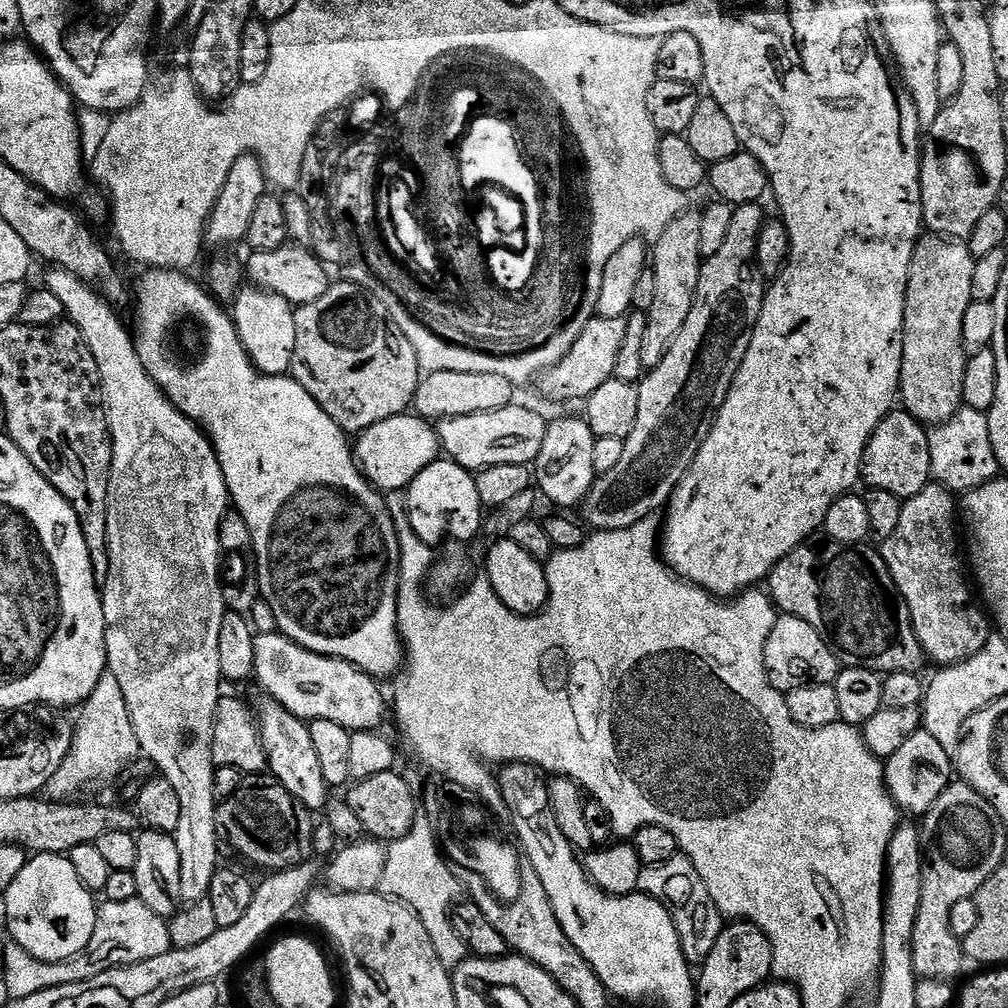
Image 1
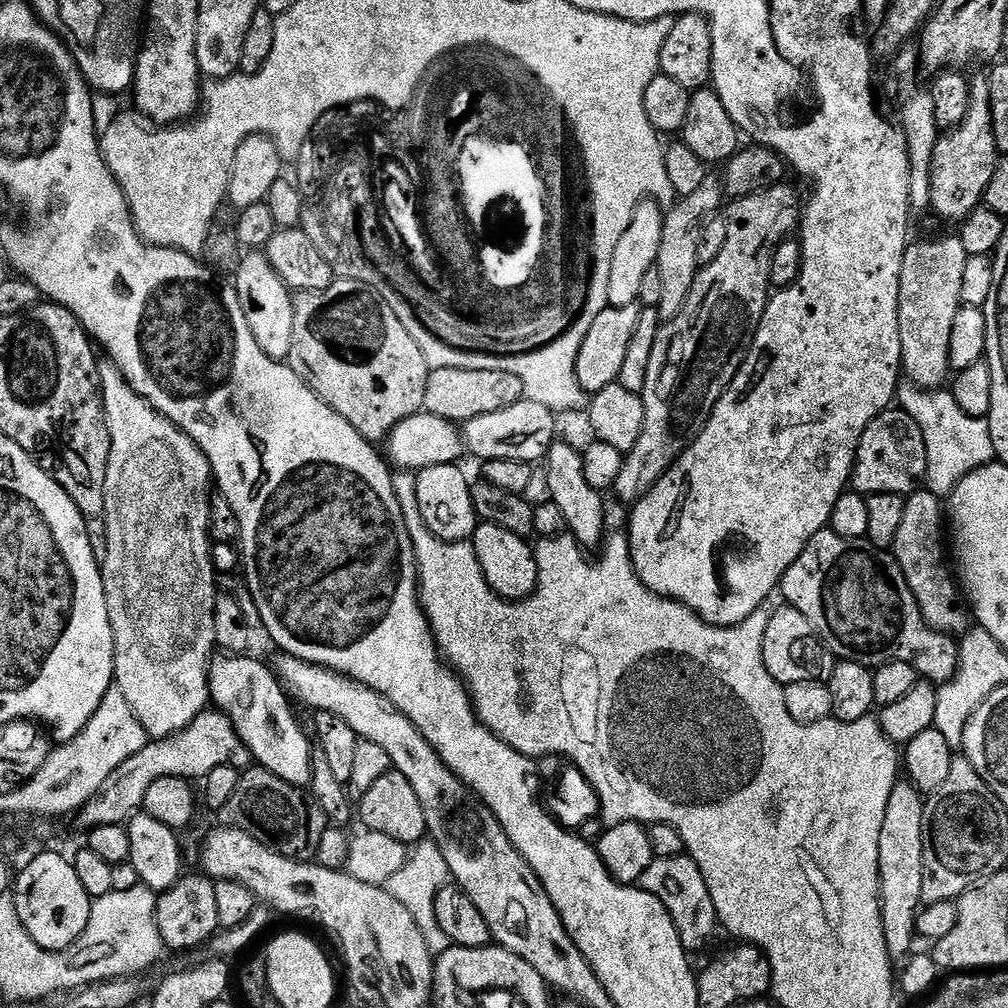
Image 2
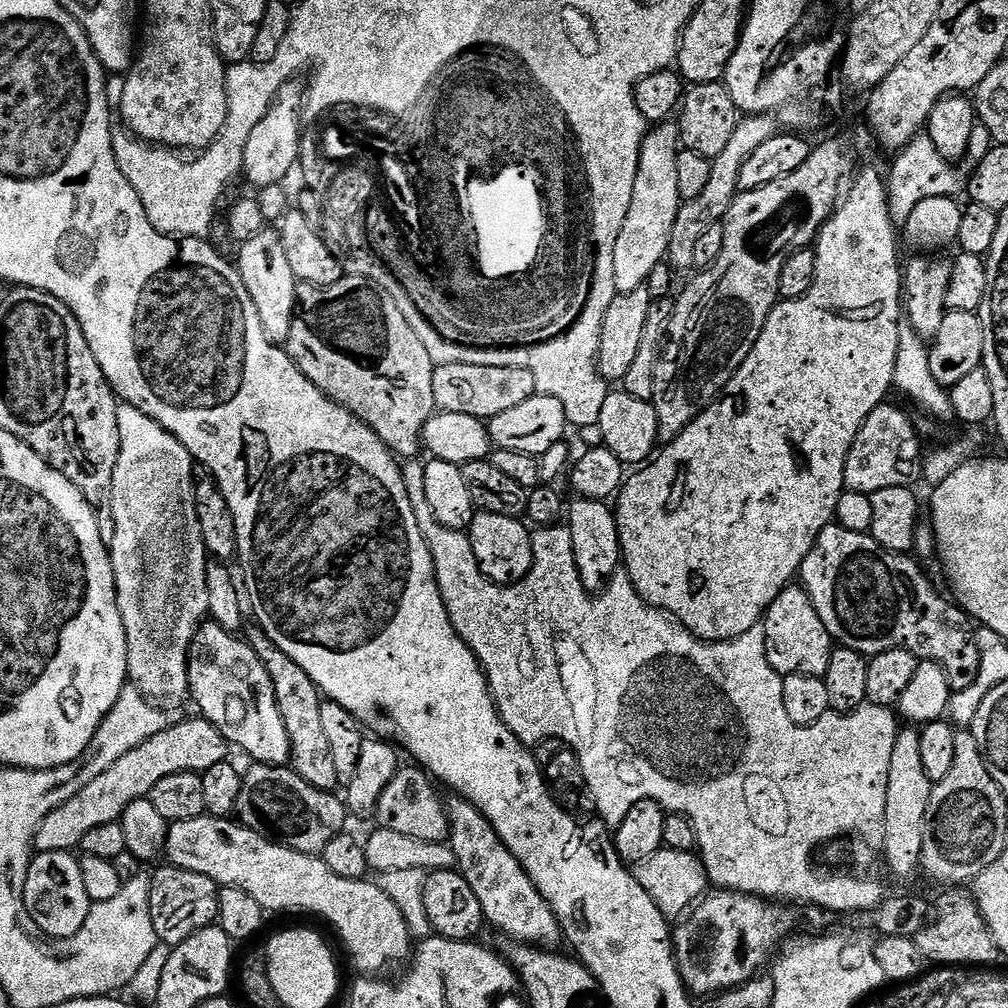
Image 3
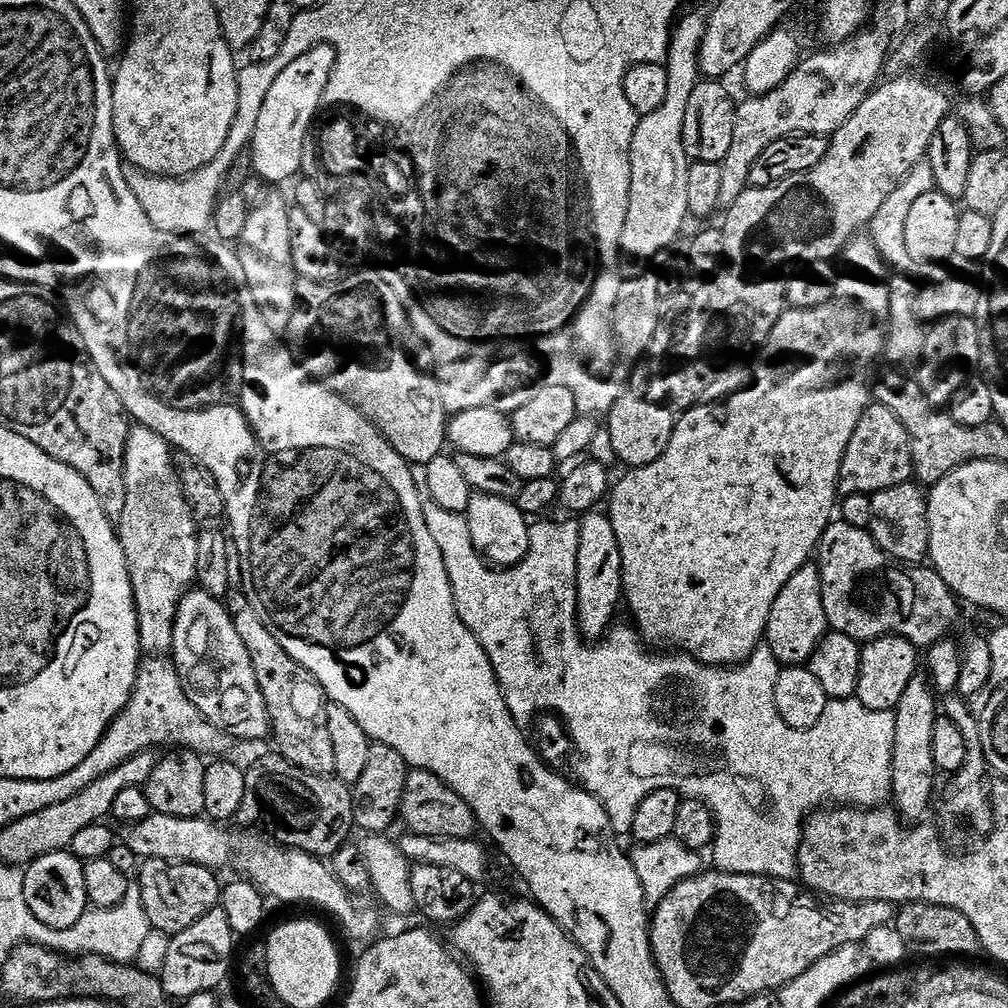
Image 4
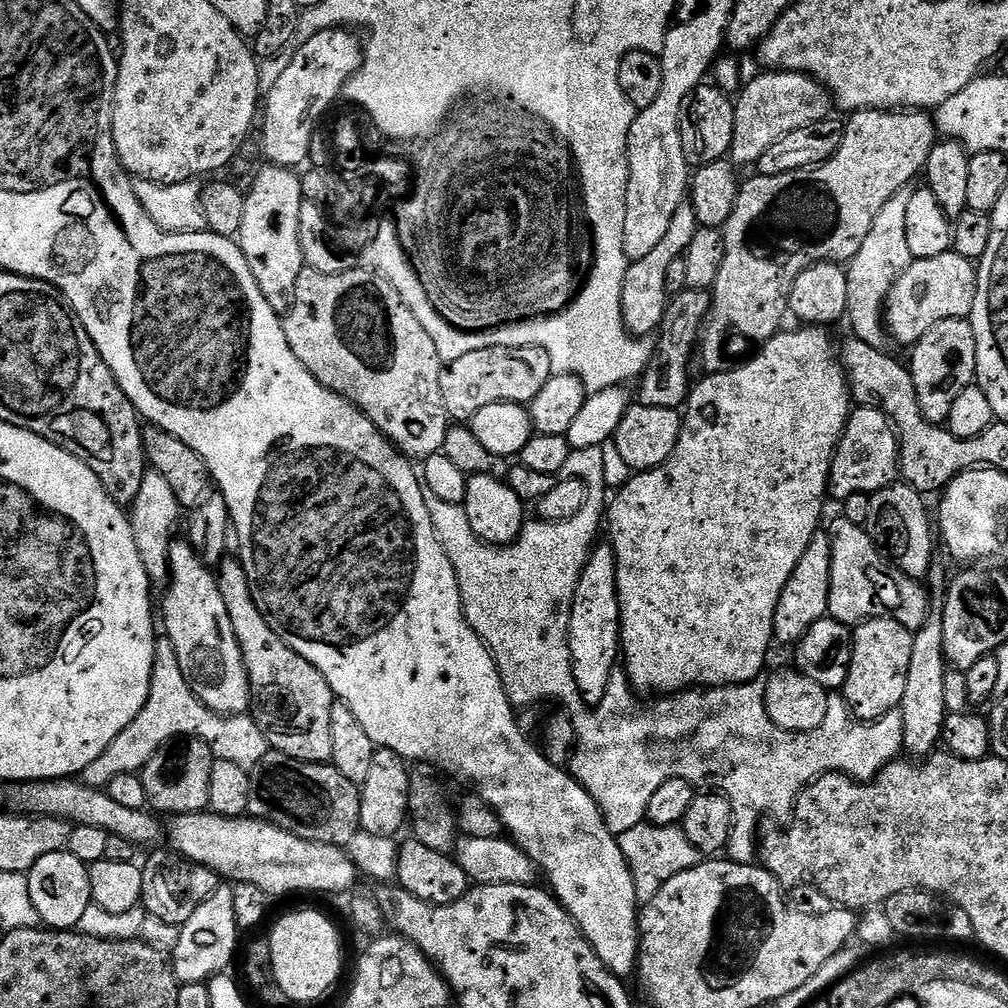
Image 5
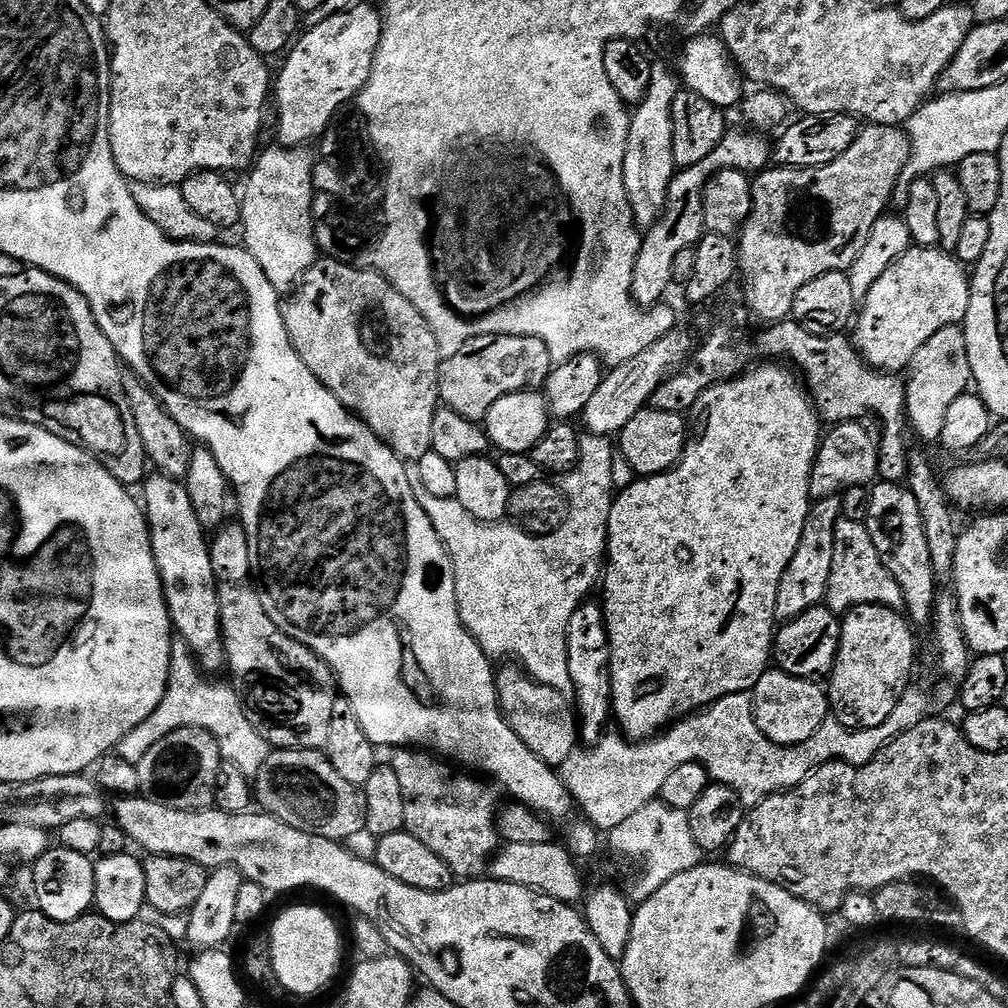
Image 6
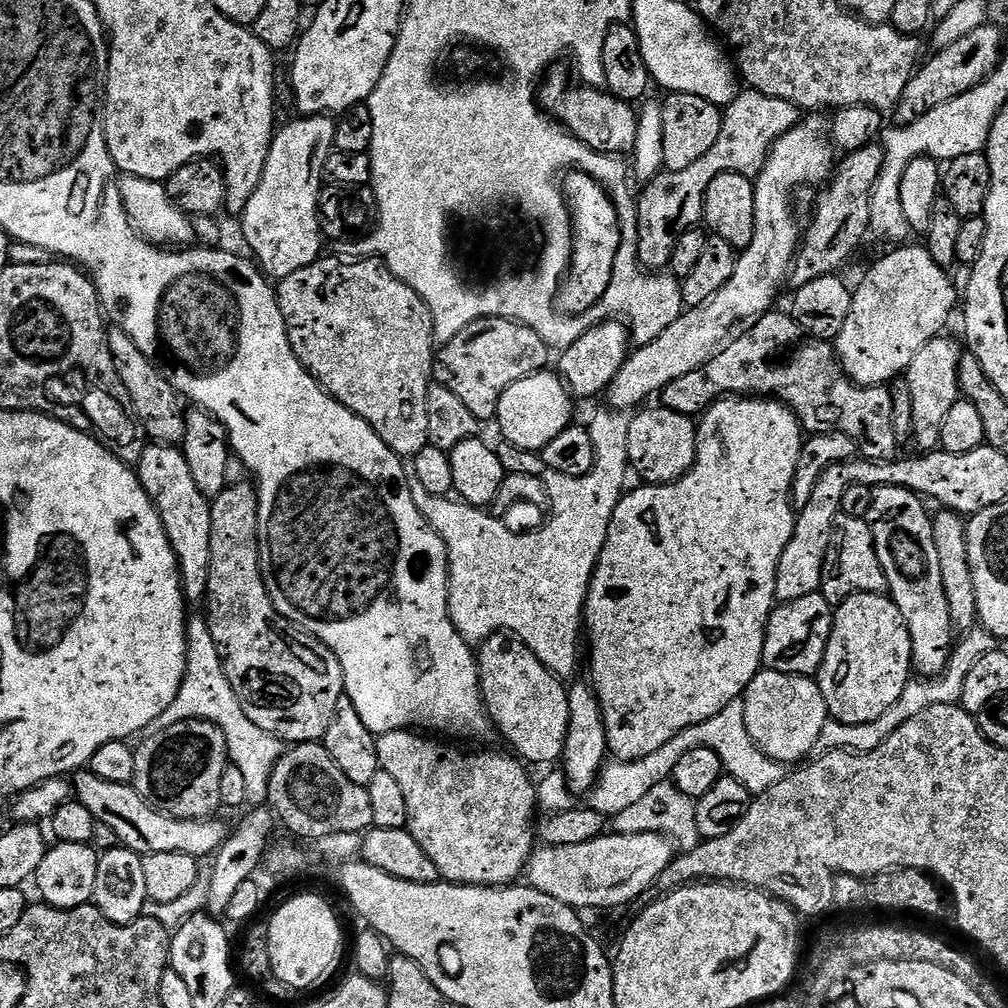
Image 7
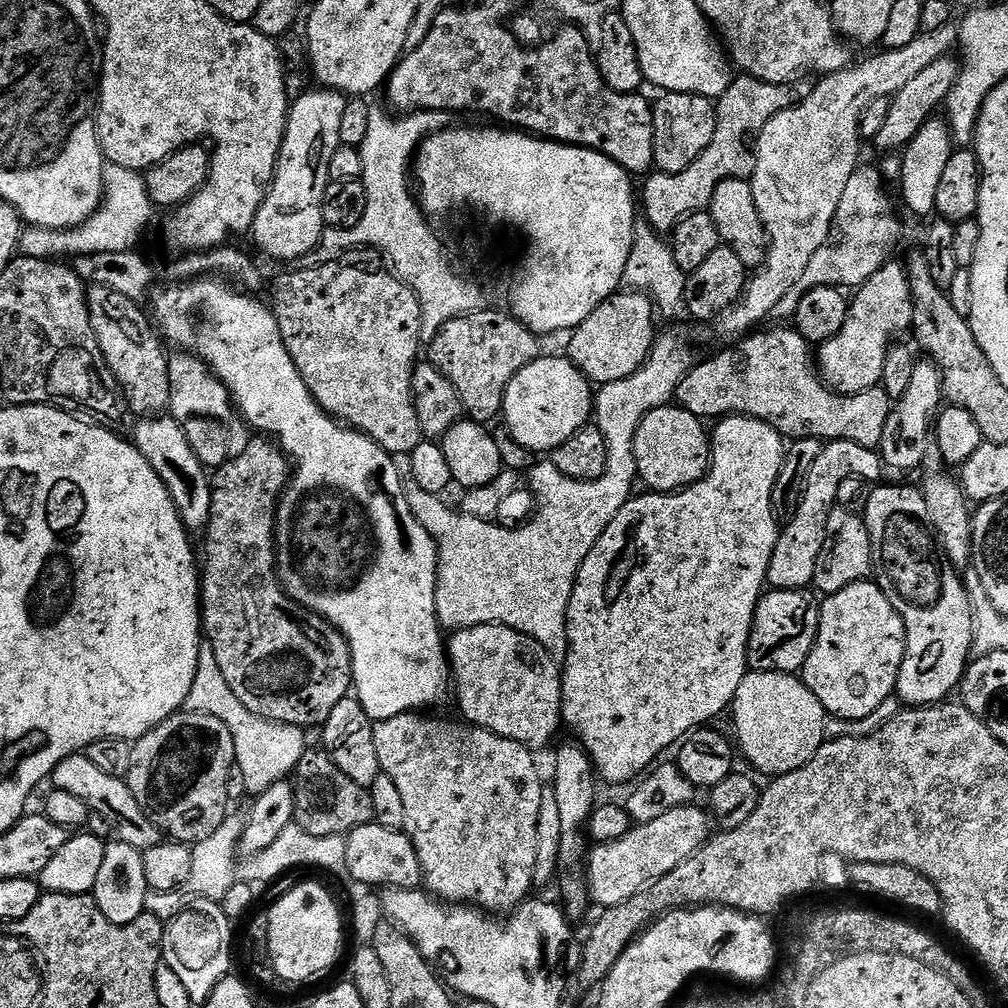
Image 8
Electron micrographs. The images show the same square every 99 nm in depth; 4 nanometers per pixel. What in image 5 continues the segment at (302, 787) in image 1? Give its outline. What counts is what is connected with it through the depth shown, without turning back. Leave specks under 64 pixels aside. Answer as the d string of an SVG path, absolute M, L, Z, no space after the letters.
M176 538L172 541L168 555L168 582L163 592L162 632L170 638L174 646L174 654L182 670L182 678L186 678L190 690L194 690L194 694L203 704L220 716L245 715L250 708L252 688L248 684L242 650L238 646L238 638L234 638L234 626L230 626L230 614L226 614L226 602L222 602L222 590L218 590L216 572L202 562L202 558L187 539Z

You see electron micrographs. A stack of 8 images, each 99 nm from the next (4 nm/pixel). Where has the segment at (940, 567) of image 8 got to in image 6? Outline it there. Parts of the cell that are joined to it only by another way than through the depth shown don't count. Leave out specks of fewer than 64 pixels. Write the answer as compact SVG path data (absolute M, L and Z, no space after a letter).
M880 482L871 489L870 514L866 527L886 570L902 586L903 611L913 625L919 626L933 619L938 597L938 581L930 562L930 546L926 544L926 530L914 494L900 482Z

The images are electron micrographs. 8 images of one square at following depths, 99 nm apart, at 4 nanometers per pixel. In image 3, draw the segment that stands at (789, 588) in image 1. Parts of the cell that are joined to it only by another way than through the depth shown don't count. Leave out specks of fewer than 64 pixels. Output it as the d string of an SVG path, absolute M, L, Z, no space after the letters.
M833 522L826 525L822 534L818 534L810 554L806 554L802 562L798 580L806 590L810 602L814 602L814 610L818 610L822 626L826 626L837 645L858 650L869 658L886 654L886 650L895 648L910 650L910 654L914 654L919 661L929 660L942 665L953 692L967 690L974 686L978 670L982 667L970 617L947 595L940 596L939 590L928 581L927 574L919 566L921 567L911 555L882 548L869 533L846 530Z

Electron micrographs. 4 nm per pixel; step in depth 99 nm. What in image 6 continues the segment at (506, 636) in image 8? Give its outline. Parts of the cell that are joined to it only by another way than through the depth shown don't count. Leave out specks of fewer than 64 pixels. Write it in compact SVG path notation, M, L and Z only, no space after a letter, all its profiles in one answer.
M523 668L499 669L496 672L496 690L500 693L500 713L506 718L510 730L552 768L559 769L566 758L578 747L576 713L569 697L550 686L542 686Z

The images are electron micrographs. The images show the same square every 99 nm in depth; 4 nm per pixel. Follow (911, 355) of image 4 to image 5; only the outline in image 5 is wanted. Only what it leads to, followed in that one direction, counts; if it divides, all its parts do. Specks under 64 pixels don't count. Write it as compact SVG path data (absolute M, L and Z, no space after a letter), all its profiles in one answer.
M895 196L882 206L878 218L874 218L874 226L870 226L870 234L866 234L866 242L862 242L862 250L847 265L848 273L848 314L847 323L852 323L851 335L855 339L866 342L875 348L884 348L890 337L882 319L888 295L898 282L898 278L912 264L910 246L906 242L906 206L907 199Z

